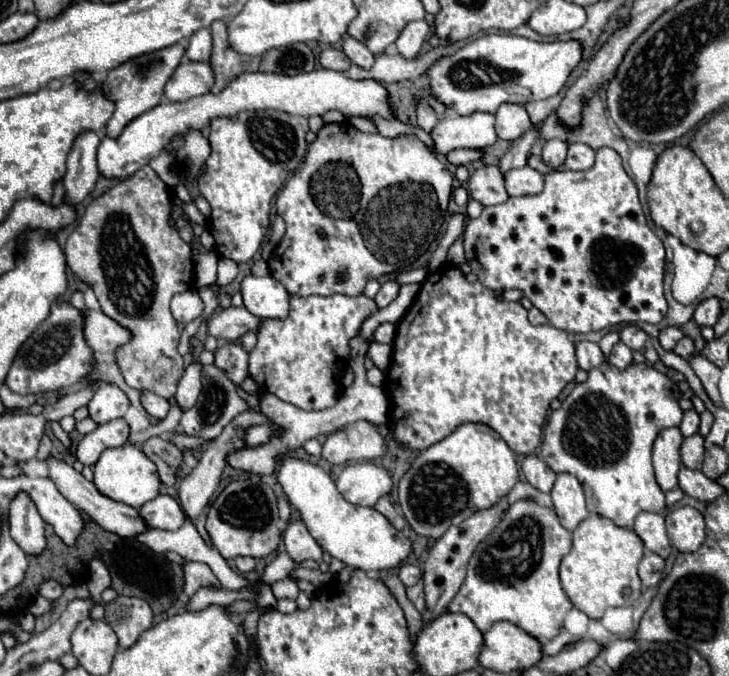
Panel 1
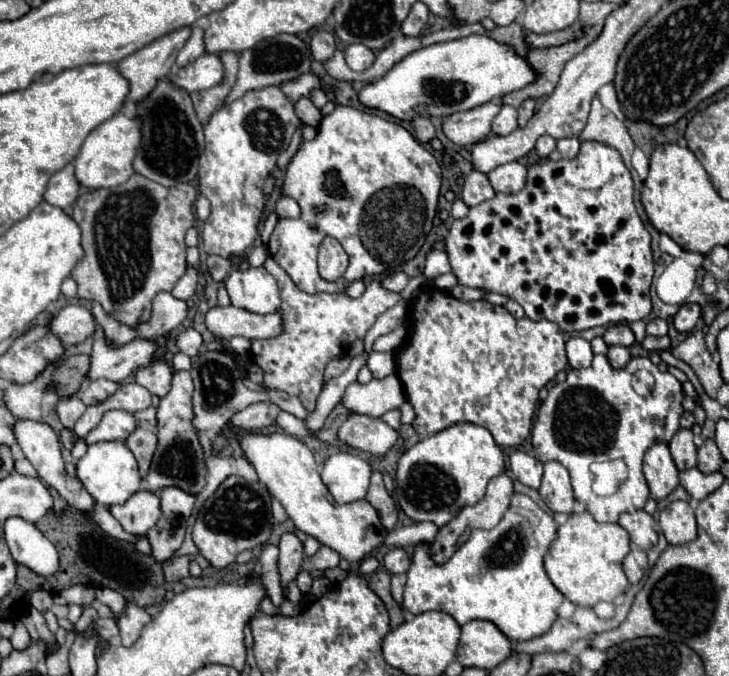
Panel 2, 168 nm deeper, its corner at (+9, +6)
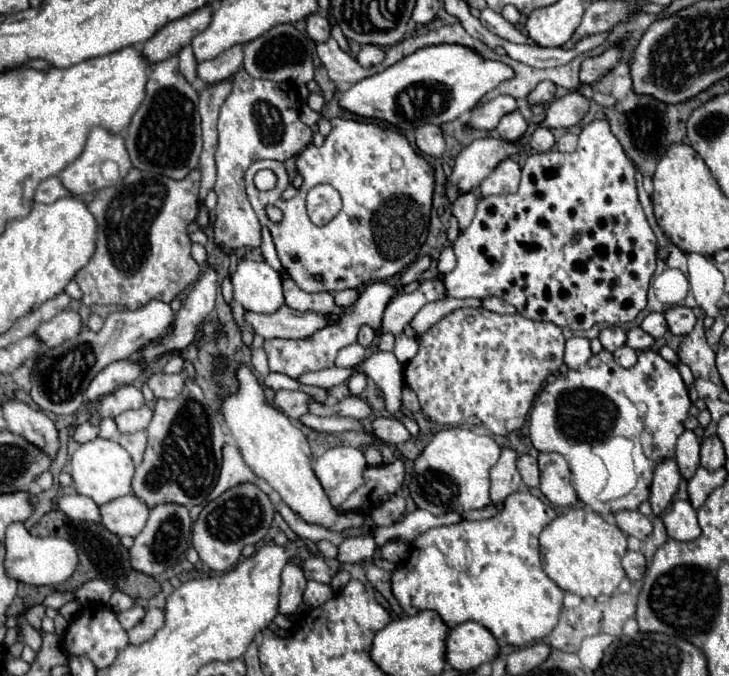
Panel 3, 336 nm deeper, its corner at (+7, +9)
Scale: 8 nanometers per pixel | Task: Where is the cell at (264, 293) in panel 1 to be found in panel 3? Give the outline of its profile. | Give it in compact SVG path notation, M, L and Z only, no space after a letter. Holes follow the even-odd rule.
M240 261L234 275L234 301L246 311L272 313L284 305L282 279L266 261Z

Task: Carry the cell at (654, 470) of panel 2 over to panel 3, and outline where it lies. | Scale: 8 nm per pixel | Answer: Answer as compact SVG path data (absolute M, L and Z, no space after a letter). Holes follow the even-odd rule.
M674 459L662 461L654 471L654 481L650 487L650 505L654 517L660 517L666 513L668 505L672 503L680 483L680 471Z

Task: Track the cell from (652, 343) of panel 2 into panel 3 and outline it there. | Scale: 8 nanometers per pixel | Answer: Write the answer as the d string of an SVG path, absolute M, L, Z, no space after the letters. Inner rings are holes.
M634 327L634 329L628 329L626 331L626 345L628 347L632 347L632 349L636 349L636 351L646 351L646 349L650 349L652 347L652 343L654 343L654 339L648 335L648 333L644 333L640 327Z

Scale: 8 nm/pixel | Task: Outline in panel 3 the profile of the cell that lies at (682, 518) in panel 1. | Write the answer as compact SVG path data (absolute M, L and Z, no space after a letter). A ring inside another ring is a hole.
M676 499L670 509L662 515L666 531L676 541L692 541L700 535L696 511L688 501Z

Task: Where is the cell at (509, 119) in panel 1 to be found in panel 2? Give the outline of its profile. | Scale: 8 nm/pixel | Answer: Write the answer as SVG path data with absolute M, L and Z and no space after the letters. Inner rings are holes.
M502 104L498 116L492 122L492 132L500 134L500 136L506 136L506 134L514 132L518 128L516 118L518 118L518 110L512 108L512 106L508 106L508 104Z

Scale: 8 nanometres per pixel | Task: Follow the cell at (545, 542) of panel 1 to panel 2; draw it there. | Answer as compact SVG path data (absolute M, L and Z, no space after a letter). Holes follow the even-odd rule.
M514 494L510 508L492 530L474 530L466 544L446 562L444 566L434 566L428 556L428 544L418 544L414 550L412 566L408 570L408 582L404 588L404 608L412 614L422 614L428 610L440 610L450 614L460 626L470 620L490 620L502 634L510 640L530 640L542 636L550 630L556 620L556 610L562 604L564 596L556 590L544 570L544 556L550 544L556 540L558 526L550 512L544 512L536 502L524 494Z

